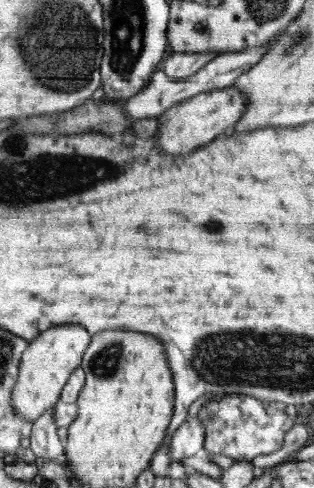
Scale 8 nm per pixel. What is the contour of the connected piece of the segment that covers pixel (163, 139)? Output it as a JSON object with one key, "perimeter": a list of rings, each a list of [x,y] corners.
{"perimeter":[[[234,86],[196,94],[194,97],[173,105],[158,116],[157,140],[152,137],[152,142],[164,153],[174,153],[174,155],[180,155],[180,153],[182,155],[184,153],[192,154],[196,147],[232,131],[236,122],[247,110],[247,105],[246,93]]]}

